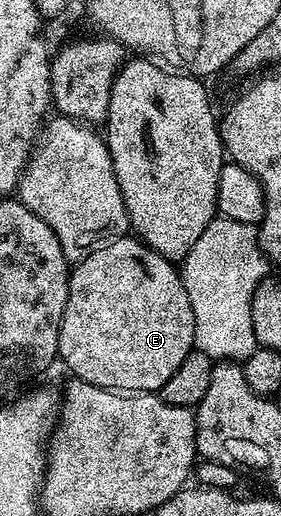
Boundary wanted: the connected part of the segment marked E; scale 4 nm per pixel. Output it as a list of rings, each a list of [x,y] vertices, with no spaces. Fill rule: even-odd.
[[[136,237],[112,239],[110,243],[104,243],[99,249],[91,251],[87,258],[80,260],[72,268],[69,277],[69,296],[67,297],[67,305],[63,309],[61,328],[59,329],[59,345],[57,346],[60,362],[65,362],[66,369],[70,371],[68,374],[72,378],[82,379],[87,385],[95,385],[108,391],[119,391],[122,393],[160,392],[161,387],[167,385],[168,379],[171,378],[171,373],[175,373],[175,369],[179,369],[179,365],[183,365],[183,361],[187,358],[190,351],[194,350],[194,337],[195,313],[191,313],[191,301],[187,297],[187,289],[185,288],[184,281],[181,279],[180,270],[170,260],[152,251],[140,239]]]

